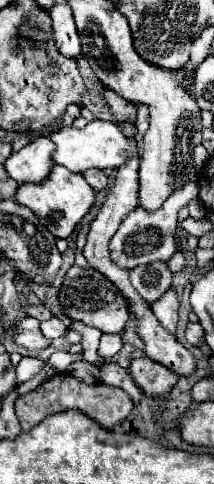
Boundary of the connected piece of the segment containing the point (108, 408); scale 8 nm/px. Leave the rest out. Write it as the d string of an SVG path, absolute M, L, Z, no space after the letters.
M68 373L52 375L42 385L38 385L34 391L30 391L28 395L24 395L24 397L20 397L16 401L16 415L18 415L18 421L22 425L22 431L30 431L44 417L60 413L60 411L66 411L66 409L80 409L88 417L96 419L102 427L112 429L112 427L122 423L132 413L134 403L130 399L130 395L124 389L120 389L120 387L112 387L112 385L106 385L106 383L92 383L92 385L88 385L88 383L68 375Z

